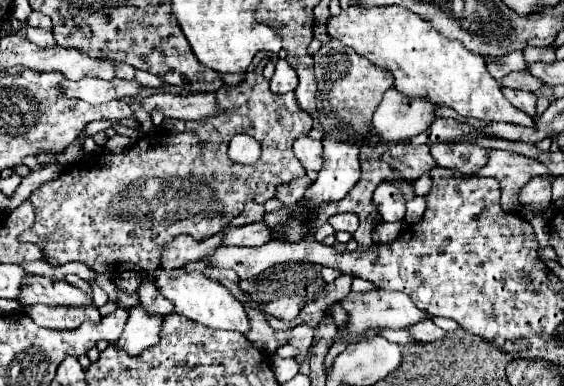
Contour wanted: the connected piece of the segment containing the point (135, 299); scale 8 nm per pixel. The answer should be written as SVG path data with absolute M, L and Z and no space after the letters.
M117 290L117 300L115 302L119 306L125 306L125 308L135 308L135 306L139 306L139 296L137 296L137 292L127 294L125 290Z

